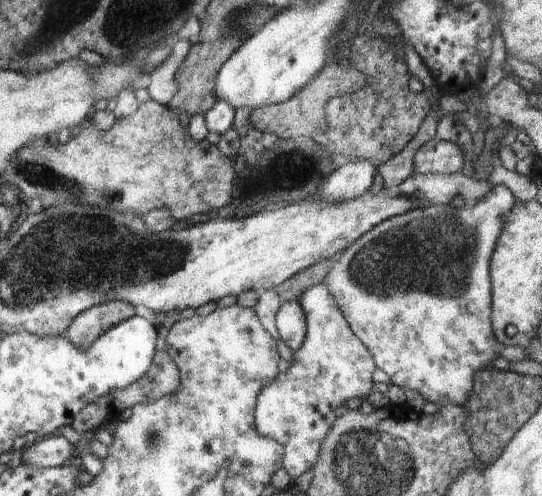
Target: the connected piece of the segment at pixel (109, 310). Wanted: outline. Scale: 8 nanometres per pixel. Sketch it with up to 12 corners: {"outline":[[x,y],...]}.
{"outline":[[124,300],[78,314],[65,335],[88,351],[105,331],[135,316]]}

